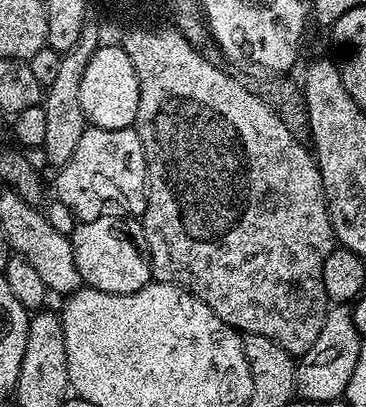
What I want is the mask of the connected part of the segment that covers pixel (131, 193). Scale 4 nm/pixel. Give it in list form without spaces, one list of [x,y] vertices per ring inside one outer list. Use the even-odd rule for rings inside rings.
[[[85,127],[82,139],[74,154],[64,164],[59,165],[56,176],[56,196],[73,212],[77,221],[97,220],[103,216],[127,217],[127,212],[133,212],[136,218],[143,217],[148,186],[148,167],[144,143],[135,127],[122,130],[106,130],[105,128]]]

